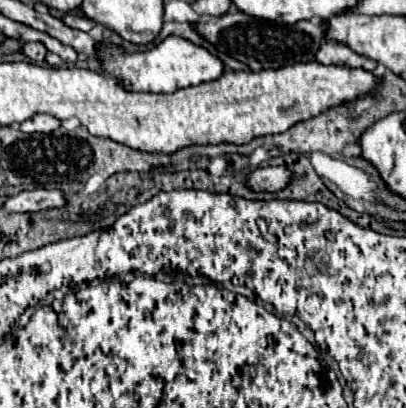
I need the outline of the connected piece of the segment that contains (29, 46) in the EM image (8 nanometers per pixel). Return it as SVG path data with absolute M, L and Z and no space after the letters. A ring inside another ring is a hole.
M25 43L23 45L23 53L37 65L45 65L45 55L47 55L47 49L43 43Z

